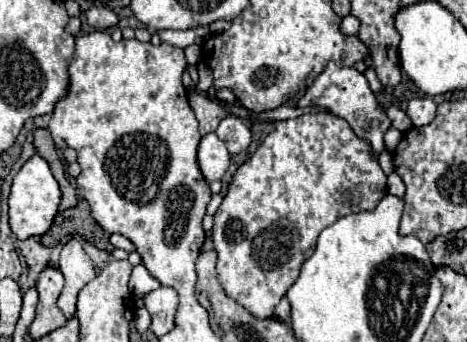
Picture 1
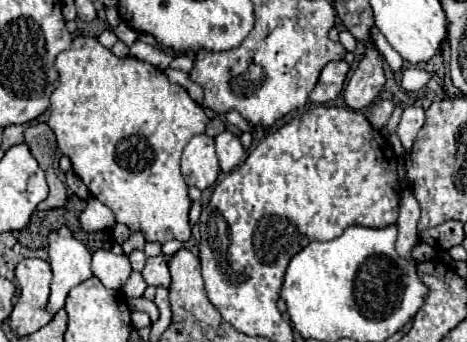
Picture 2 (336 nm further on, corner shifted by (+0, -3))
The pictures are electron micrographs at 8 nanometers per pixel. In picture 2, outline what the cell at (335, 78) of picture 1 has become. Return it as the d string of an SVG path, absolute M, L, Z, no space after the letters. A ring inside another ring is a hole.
M337 60L337 62L327 62L321 70L321 76L319 76L319 82L317 86L313 88L311 92L311 102L315 104L327 104L327 102L333 102L341 88L343 88L343 82L345 82L345 76L349 72L349 64L345 60Z

